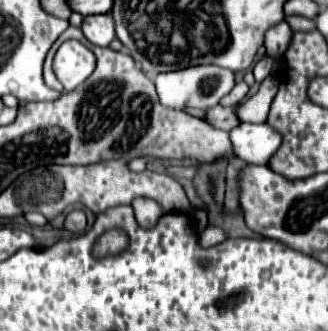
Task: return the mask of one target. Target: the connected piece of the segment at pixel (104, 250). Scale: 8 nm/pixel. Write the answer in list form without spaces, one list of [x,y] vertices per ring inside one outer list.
[[[114,229],[101,235],[93,247],[93,256],[101,258],[107,254],[117,254],[127,248],[128,236],[119,229]]]

